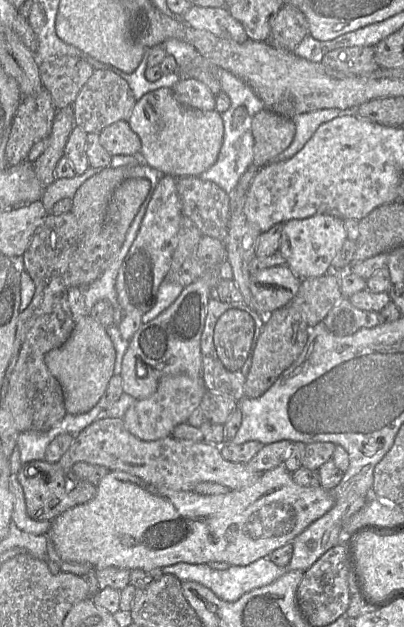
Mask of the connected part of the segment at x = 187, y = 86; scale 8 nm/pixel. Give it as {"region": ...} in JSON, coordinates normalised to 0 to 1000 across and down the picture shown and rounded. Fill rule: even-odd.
{"region":[[[446,126],[426,142],[436,159],[455,171],[500,177],[535,174],[535,153],[485,126]]]}

